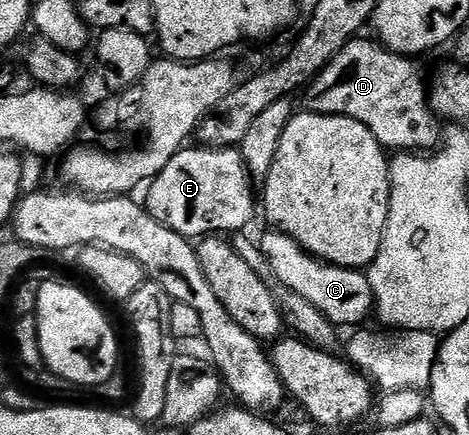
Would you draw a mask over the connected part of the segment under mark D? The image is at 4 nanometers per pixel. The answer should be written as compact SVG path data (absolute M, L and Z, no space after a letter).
M365 36L352 38L309 83L304 91L304 109L314 114L338 114L344 118L359 120L359 124L370 130L389 152L432 151L439 142L439 118L429 106L426 76L424 78L421 75L421 70L413 63L412 57L398 54L396 50L382 46L380 41L372 41L368 42Z

